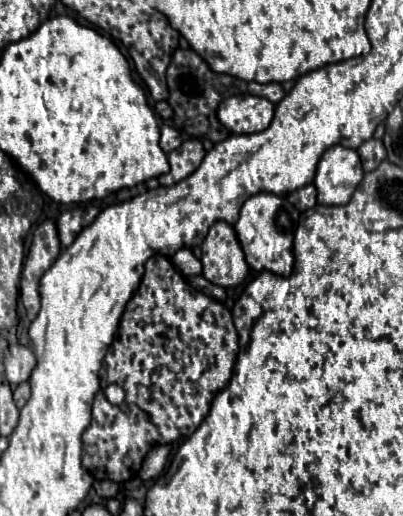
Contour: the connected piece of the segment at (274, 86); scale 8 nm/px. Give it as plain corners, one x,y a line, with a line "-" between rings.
251,82
251,84
249,84
249,92
251,92
253,96
269,98
269,102
273,102
273,104
277,104
277,102
285,96
281,84
277,84
277,82
271,82
271,84
257,84
257,82

